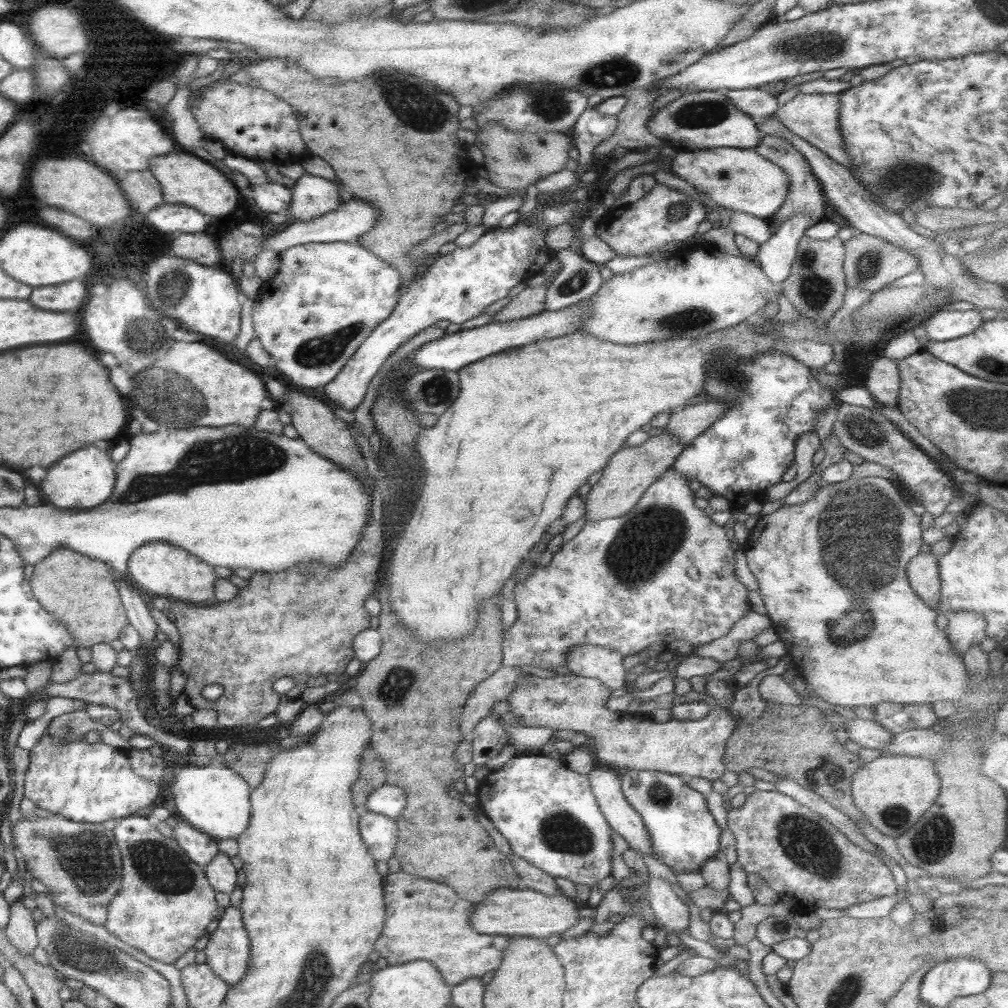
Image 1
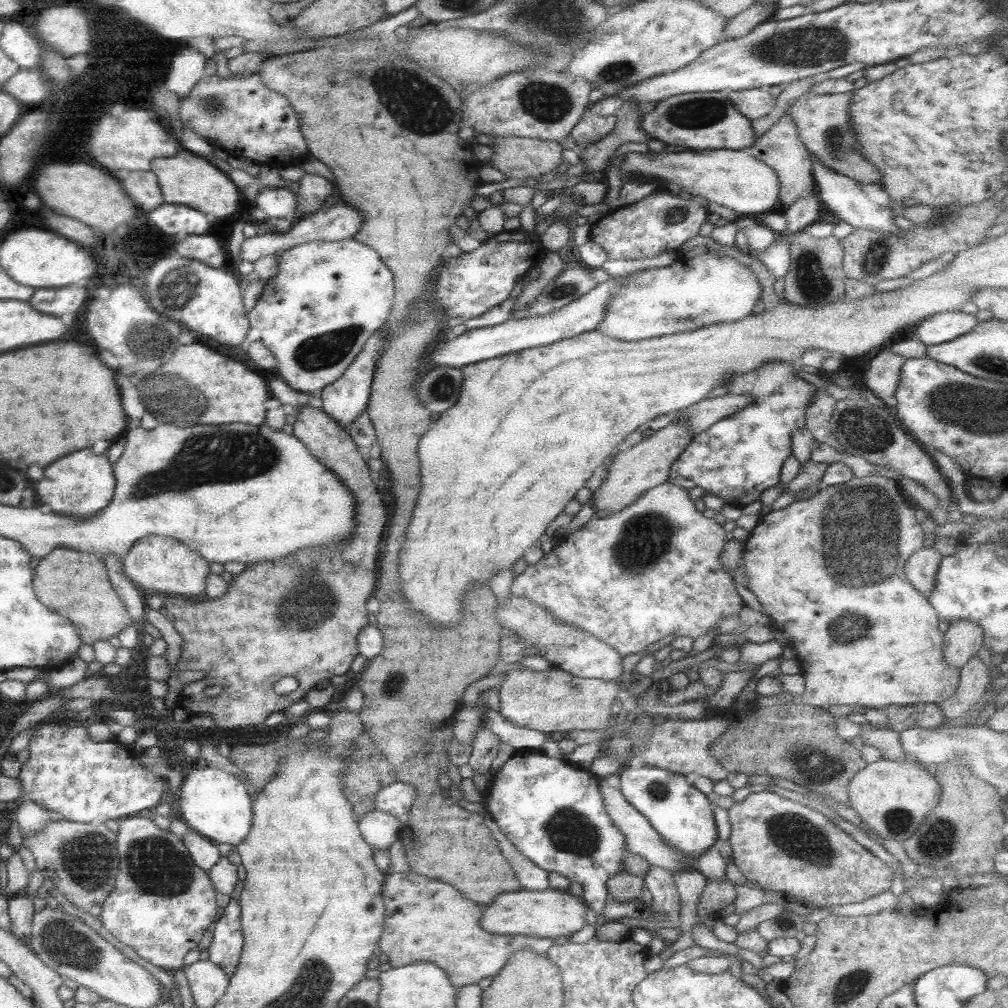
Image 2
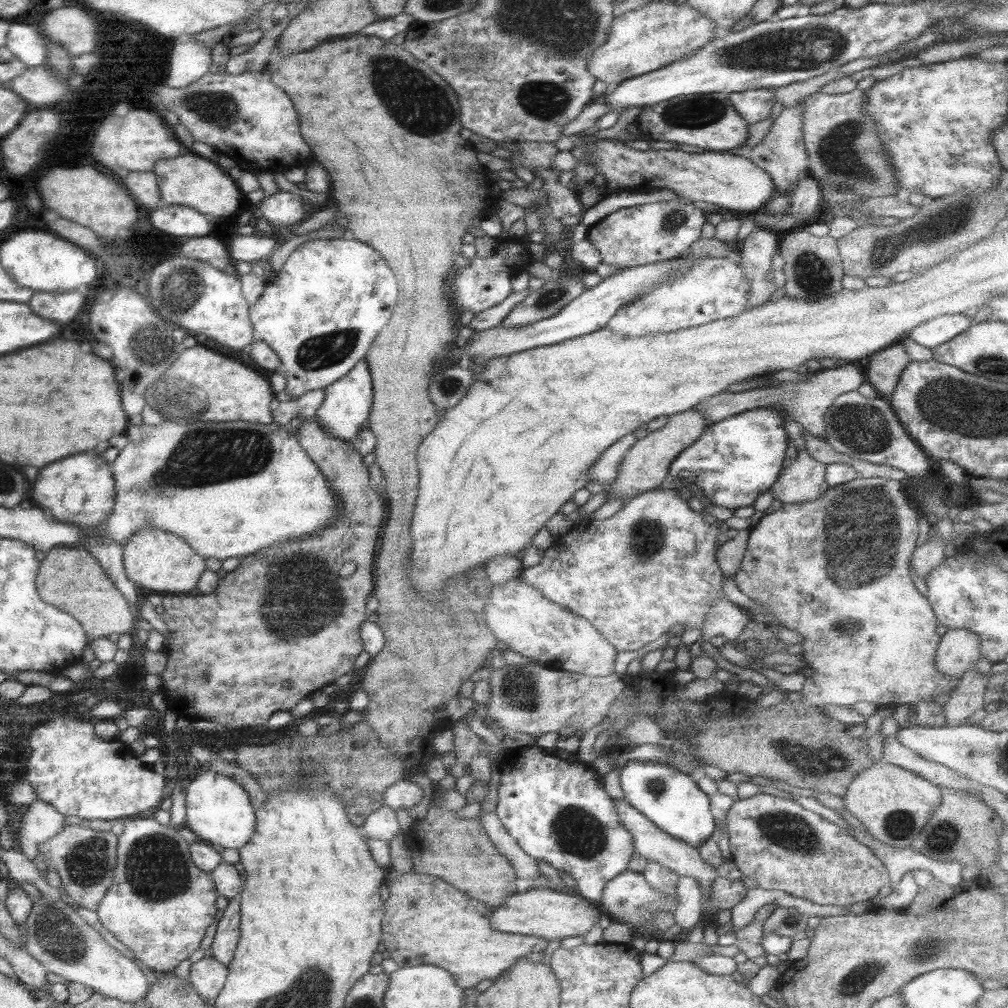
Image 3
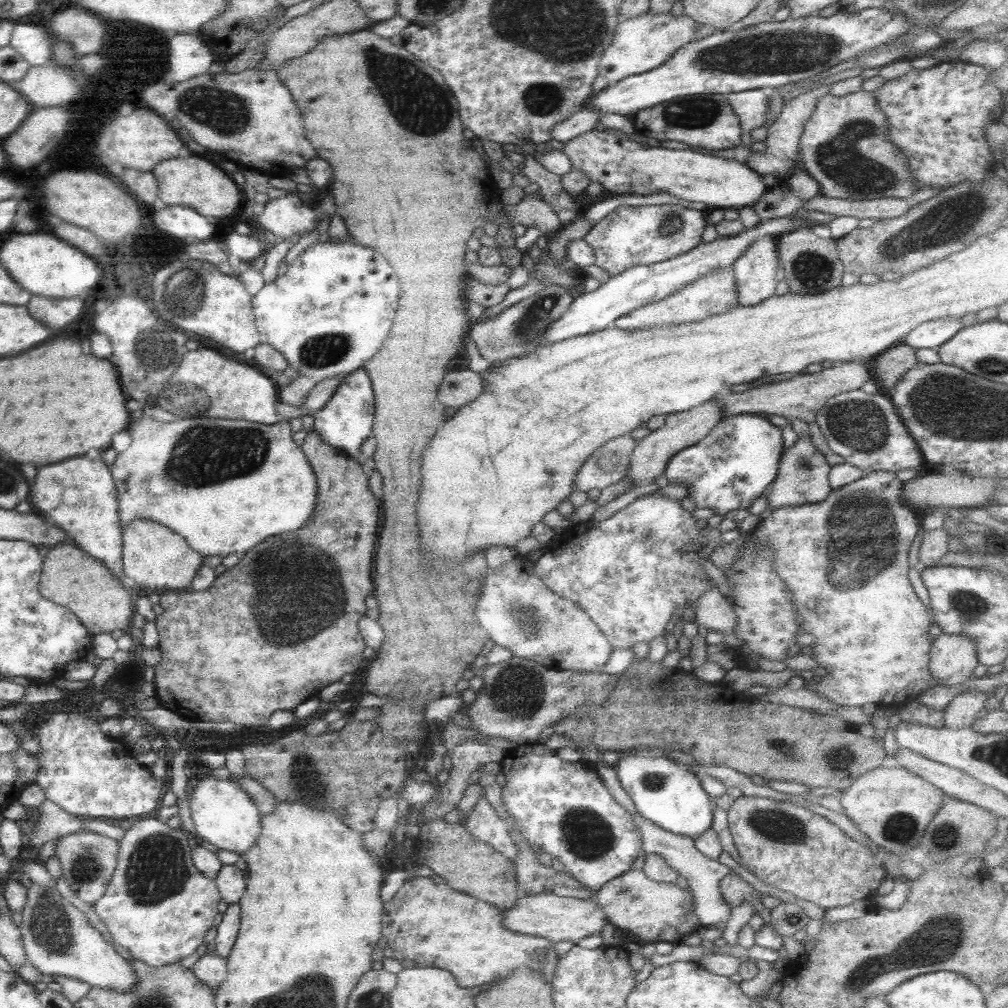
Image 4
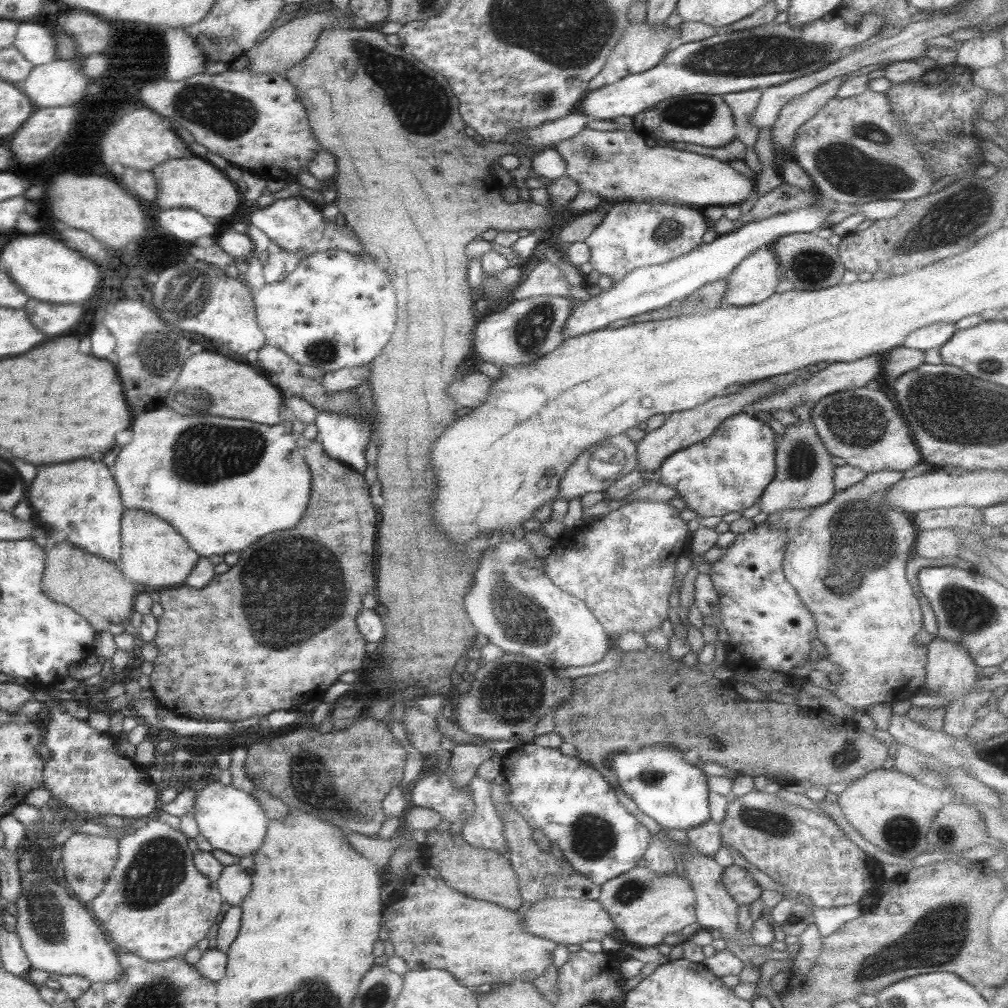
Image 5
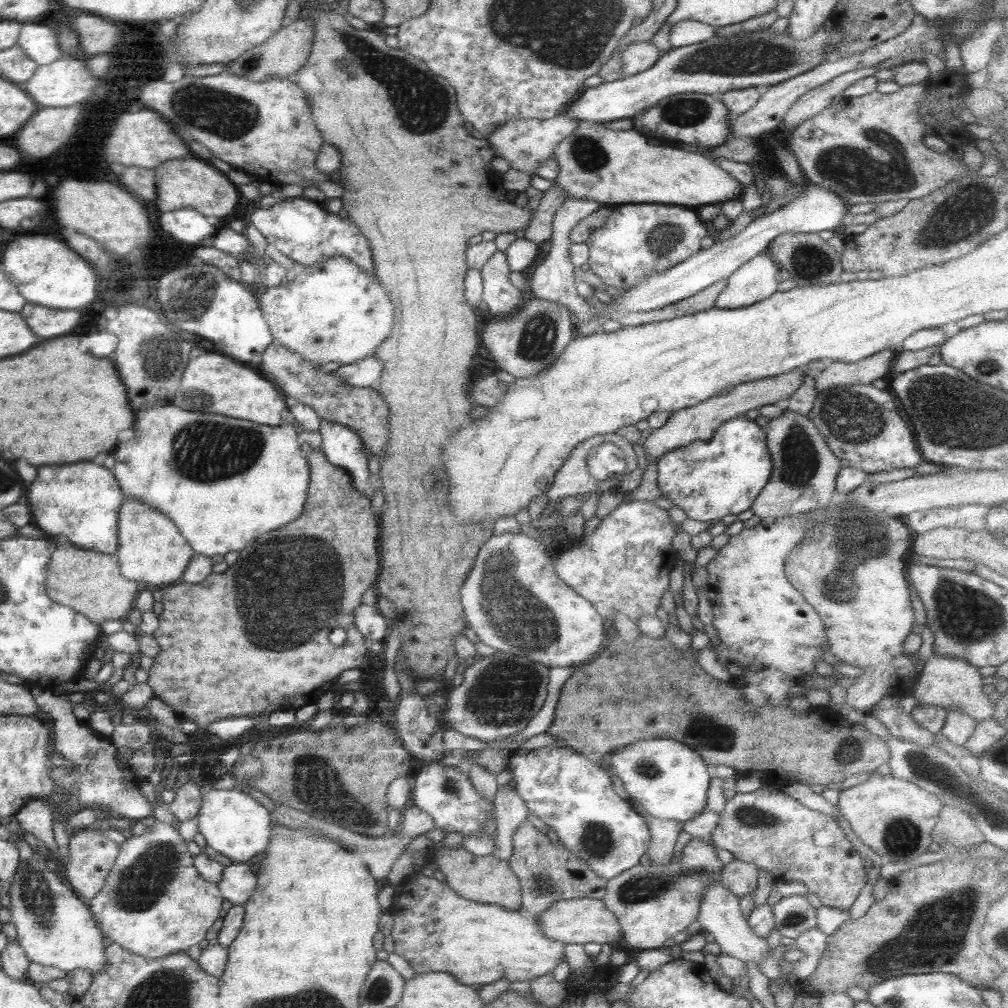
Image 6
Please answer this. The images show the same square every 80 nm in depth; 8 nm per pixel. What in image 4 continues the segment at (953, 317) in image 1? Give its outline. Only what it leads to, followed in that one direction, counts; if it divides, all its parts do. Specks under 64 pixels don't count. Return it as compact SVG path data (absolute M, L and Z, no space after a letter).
M938 318L932 321L922 322L914 326L901 340L901 344L906 344L913 349L933 349L936 350L943 342L947 342L962 324L958 318Z

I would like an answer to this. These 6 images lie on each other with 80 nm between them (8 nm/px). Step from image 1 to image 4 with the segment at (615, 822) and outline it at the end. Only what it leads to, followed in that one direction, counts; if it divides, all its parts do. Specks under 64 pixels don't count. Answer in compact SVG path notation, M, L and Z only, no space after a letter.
M631 813L632 823L640 834L641 839L641 852L645 855L656 854L662 858L665 864L673 869L679 877L685 878L687 886L692 894L692 901L694 906L695 918L697 918L698 928L702 927L716 927L718 923L725 923L729 920L729 914L731 906L727 906L722 901L720 890L718 887L719 881L724 876L727 876L731 869L724 864L721 864L718 860L705 858L705 855L701 854L693 844L691 838L682 837L677 834L671 834L658 826L655 826L652 822L641 818L637 813Z

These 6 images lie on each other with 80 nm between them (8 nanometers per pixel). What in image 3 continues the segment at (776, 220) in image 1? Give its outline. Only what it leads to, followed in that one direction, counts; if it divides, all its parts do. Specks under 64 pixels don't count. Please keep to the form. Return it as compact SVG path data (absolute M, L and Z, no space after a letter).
M801 102L791 108L783 108L781 114L773 120L771 127L767 134L761 138L761 141L743 154L755 166L761 167L761 170L769 174L774 184L774 192L781 196L790 195L797 188L800 180L810 176L808 156L802 143L799 104Z

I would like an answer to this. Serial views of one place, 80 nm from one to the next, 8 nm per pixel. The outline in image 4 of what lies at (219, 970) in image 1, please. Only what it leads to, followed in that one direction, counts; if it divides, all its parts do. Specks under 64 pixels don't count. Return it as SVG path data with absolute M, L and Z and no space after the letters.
M237 903L227 905L226 910L222 915L218 916L215 926L215 938L212 941L215 945L214 954L217 957L227 961L227 956L235 943L235 938L238 934L240 918L240 908Z

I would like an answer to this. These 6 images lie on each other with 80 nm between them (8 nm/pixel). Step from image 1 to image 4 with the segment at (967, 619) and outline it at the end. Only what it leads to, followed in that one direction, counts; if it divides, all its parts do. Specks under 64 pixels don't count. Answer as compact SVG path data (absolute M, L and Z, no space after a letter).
M941 633L932 639L928 671L935 684L963 683L972 678L972 670L977 664L974 642L966 636Z

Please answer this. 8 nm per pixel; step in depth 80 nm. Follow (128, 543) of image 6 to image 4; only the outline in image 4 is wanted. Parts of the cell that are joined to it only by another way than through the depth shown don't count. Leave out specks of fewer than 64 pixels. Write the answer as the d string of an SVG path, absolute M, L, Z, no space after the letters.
M136 518L121 528L121 540L122 575L133 580L135 588L153 588L159 593L188 590L202 565L203 556L191 550L183 538L147 518Z

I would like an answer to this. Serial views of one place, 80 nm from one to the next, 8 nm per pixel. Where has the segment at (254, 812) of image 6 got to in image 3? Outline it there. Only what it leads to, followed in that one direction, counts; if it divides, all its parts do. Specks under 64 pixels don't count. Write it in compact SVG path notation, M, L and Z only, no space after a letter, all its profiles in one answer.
M210 771L199 772L193 778L185 778L182 786L185 808L184 825L195 834L194 842L188 844L192 863L208 875L222 859L211 844L221 848L241 848L253 834L255 815L248 794L232 778Z

